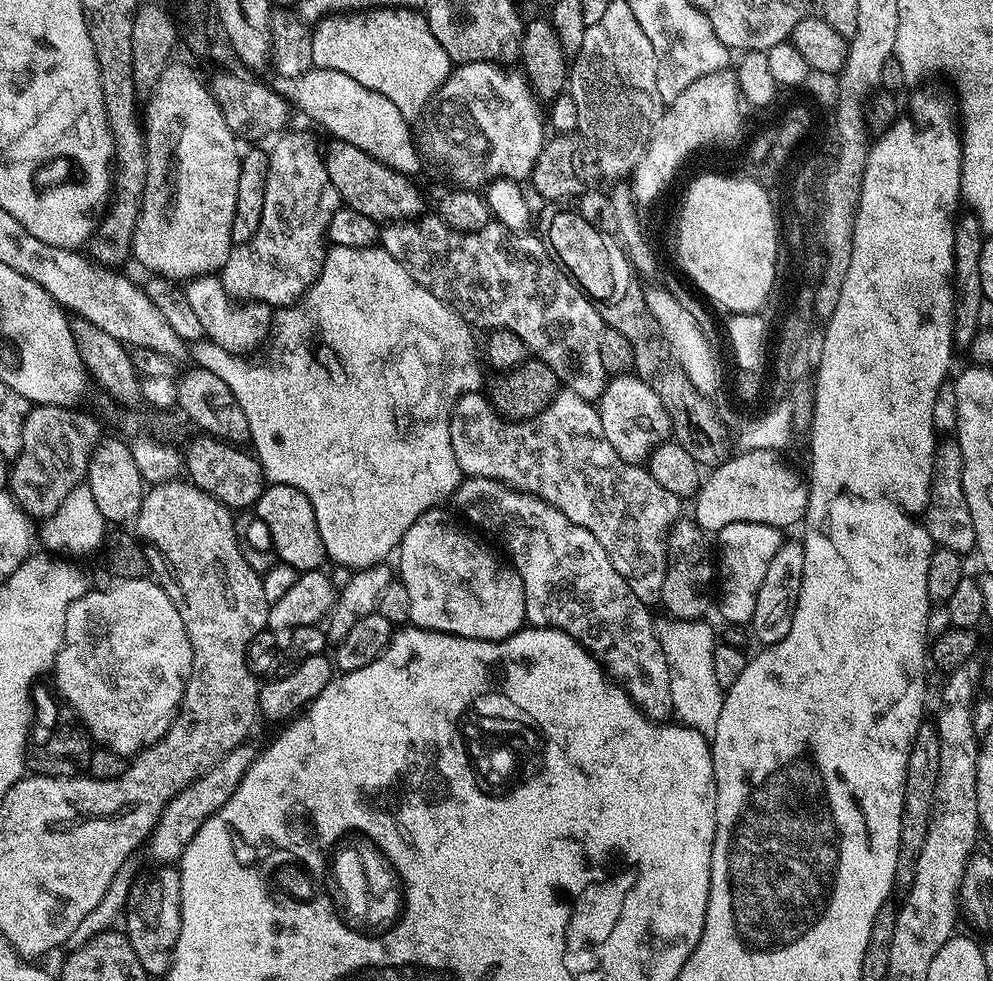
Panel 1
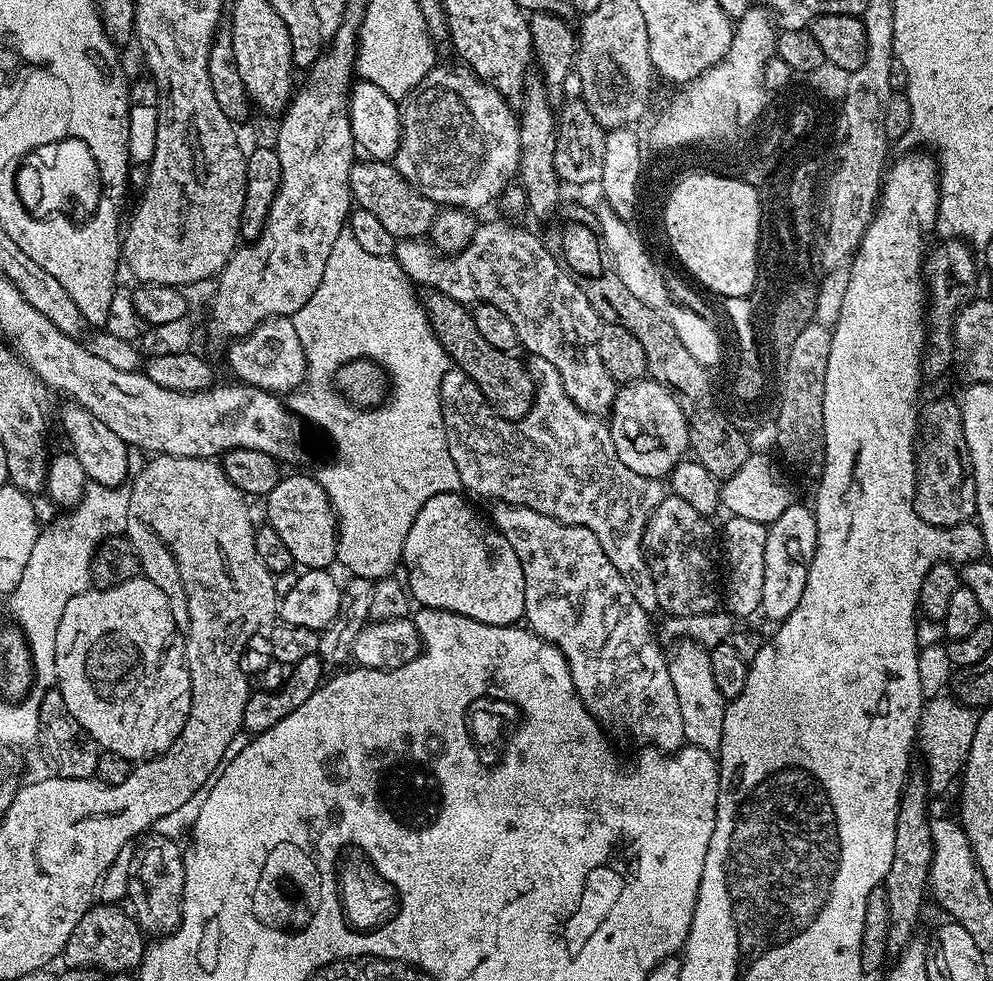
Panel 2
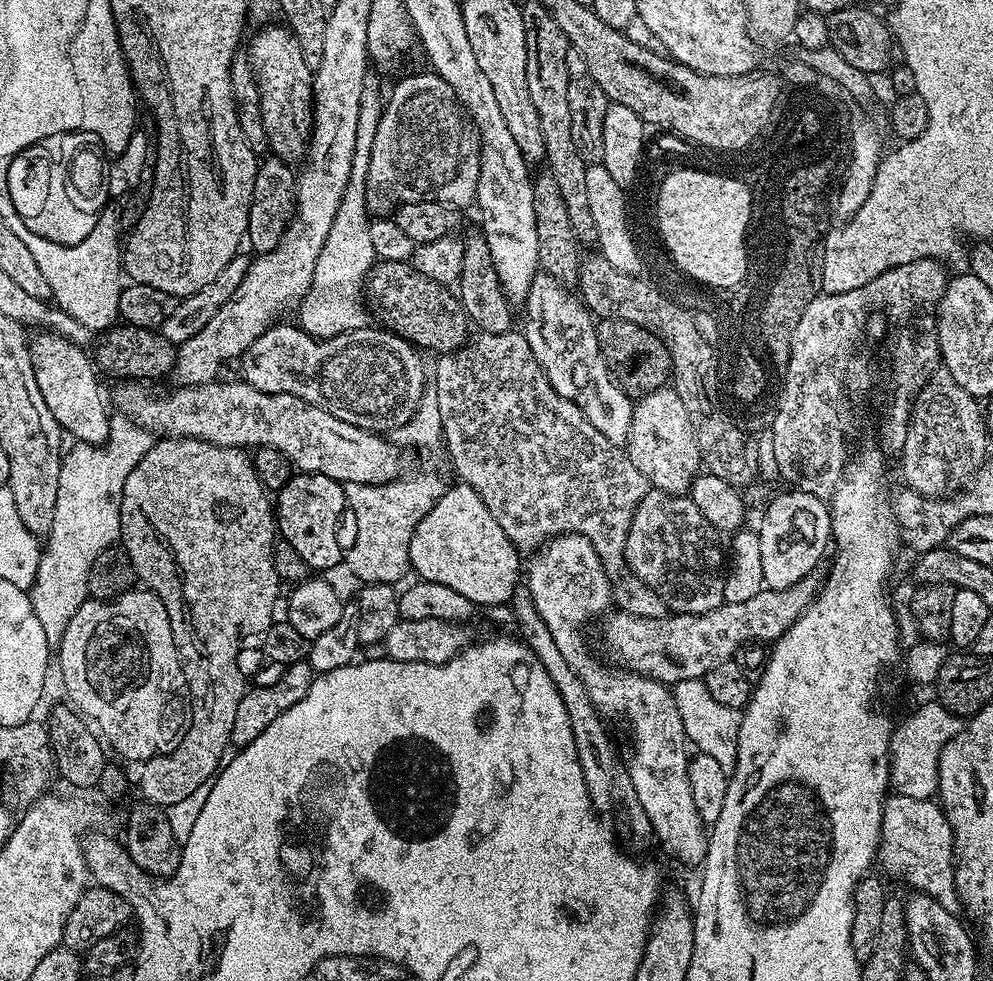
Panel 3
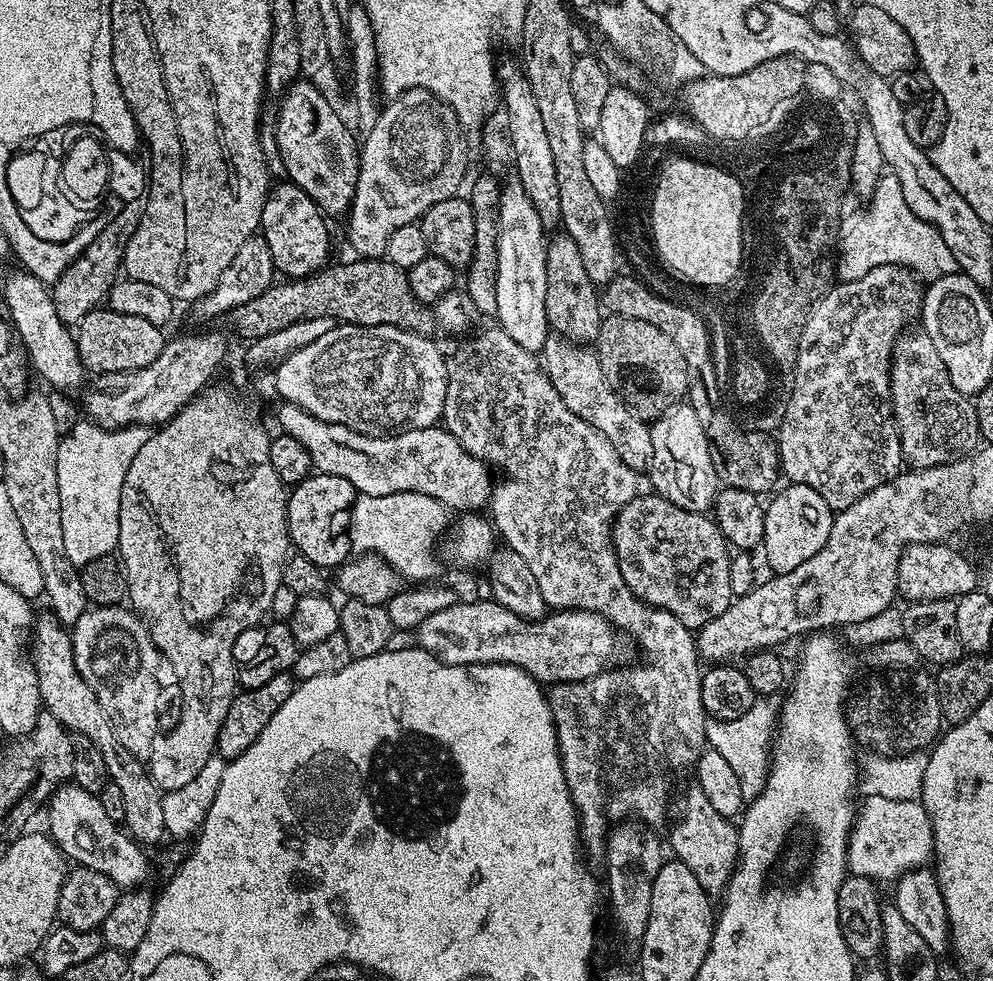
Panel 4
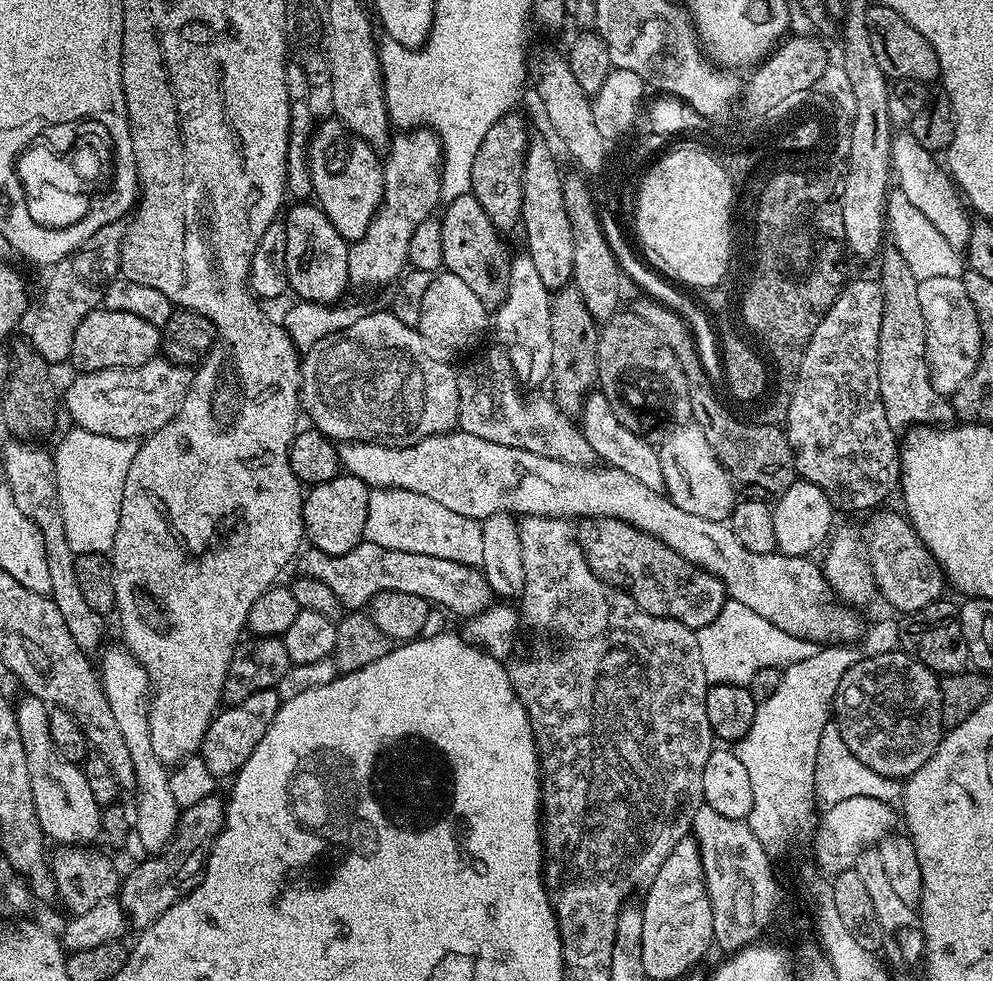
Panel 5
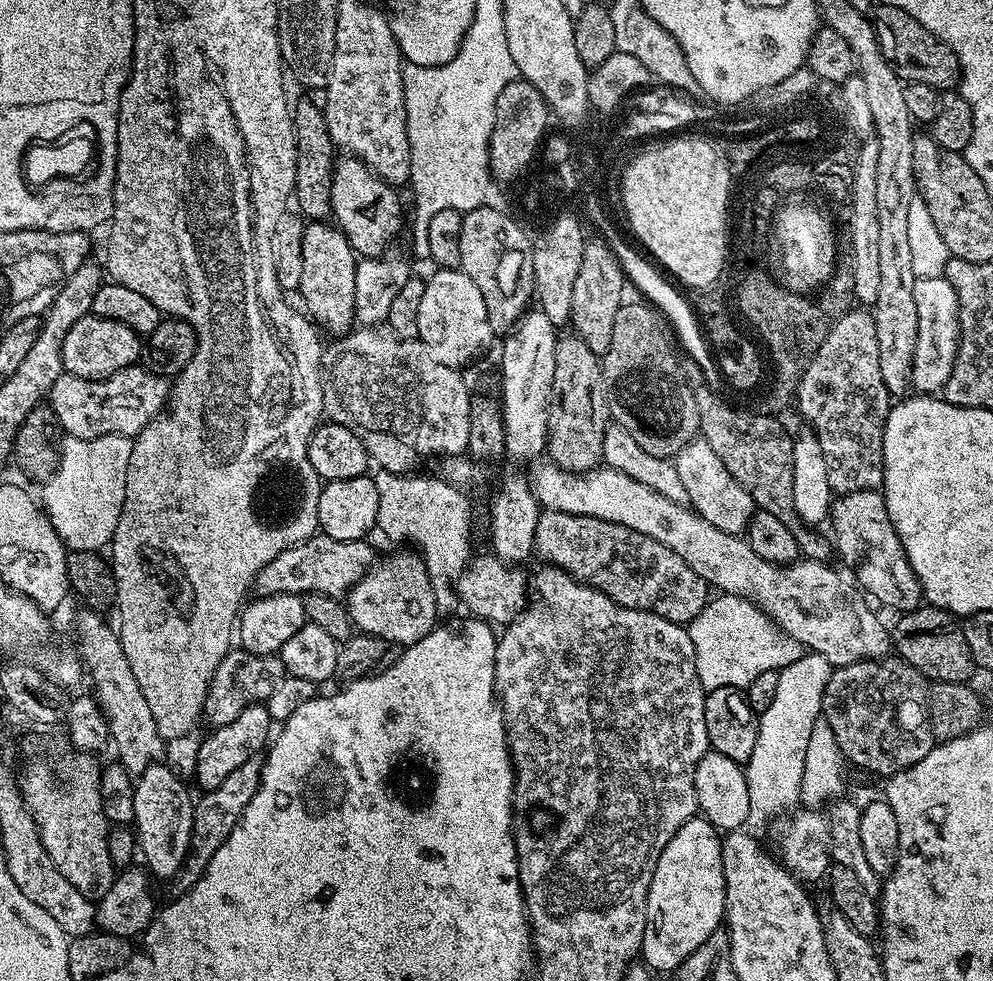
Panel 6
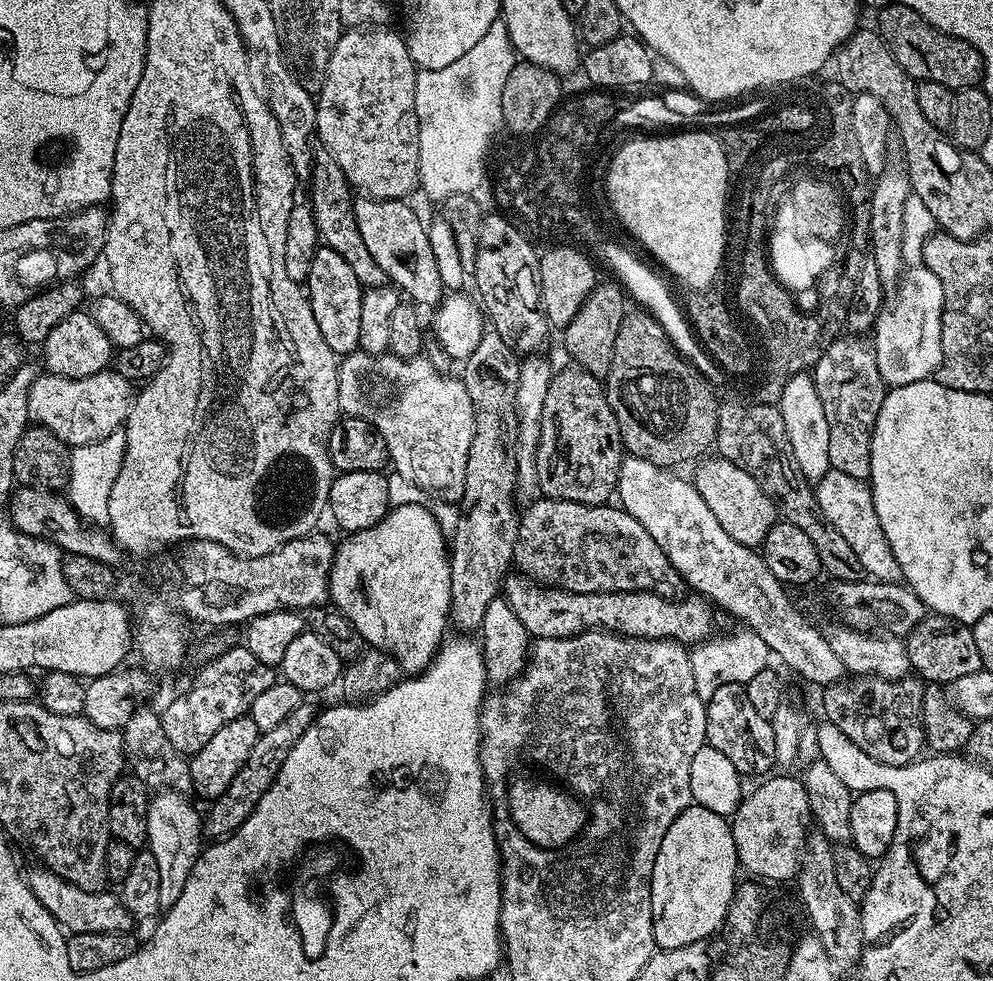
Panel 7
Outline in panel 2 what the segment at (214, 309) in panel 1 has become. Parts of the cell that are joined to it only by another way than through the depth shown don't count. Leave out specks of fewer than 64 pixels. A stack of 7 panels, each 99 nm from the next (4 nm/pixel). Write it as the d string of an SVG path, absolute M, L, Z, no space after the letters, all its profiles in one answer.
M287 316L263 320L249 336L241 336L239 340L231 341L227 348L228 364L236 375L233 377L249 388L260 388L273 394L291 394L305 383L308 363L298 342L298 334Z

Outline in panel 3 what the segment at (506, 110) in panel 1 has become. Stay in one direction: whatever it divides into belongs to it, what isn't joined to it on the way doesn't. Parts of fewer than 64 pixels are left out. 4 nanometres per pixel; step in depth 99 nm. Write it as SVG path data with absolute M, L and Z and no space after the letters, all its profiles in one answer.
M431 70L400 80L388 92L381 121L370 153L368 174L369 193L381 192L395 202L411 202L421 198L461 196L468 202L475 201L478 174L480 173L480 135L460 105L460 99L450 90L441 76Z

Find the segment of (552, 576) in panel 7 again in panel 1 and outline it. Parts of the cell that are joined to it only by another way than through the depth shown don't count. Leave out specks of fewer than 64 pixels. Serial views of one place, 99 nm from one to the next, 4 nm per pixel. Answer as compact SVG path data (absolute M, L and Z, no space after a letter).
M681 518L668 531L668 569L666 582L662 582L660 604L665 608L669 617L678 620L699 620L704 611L714 604L714 581L718 576L718 568L714 563L714 548L708 545L709 533L696 524L692 518Z

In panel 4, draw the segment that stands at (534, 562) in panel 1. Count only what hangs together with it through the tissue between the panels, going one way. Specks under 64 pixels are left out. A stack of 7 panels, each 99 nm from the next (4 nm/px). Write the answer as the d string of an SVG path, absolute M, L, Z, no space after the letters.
M692 782L684 796L684 809L672 828L672 848L676 851L673 852L675 859L690 866L694 878L698 878L698 886L702 886L709 898L723 897L740 854L740 833L729 817L718 814L718 810L710 806L710 798L702 791L699 783Z

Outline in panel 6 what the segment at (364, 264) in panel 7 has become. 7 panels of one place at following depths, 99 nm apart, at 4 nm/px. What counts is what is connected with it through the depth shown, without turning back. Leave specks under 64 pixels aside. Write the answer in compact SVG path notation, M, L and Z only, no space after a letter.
M310 98L295 99L292 118L296 138L296 165L294 166L294 204L299 215L312 222L324 222L332 215L330 186L332 185L332 166L334 145L330 130L326 126L321 105Z

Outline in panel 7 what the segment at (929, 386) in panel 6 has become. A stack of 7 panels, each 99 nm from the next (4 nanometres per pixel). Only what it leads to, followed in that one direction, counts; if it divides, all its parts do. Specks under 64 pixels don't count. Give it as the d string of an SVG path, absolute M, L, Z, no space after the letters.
M909 267L899 277L900 289L896 297L889 299L880 309L874 325L874 347L878 358L878 374L884 379L885 385L897 388L910 382L929 379L940 367L942 362L942 342L940 341L940 315L944 309L942 282L926 267Z

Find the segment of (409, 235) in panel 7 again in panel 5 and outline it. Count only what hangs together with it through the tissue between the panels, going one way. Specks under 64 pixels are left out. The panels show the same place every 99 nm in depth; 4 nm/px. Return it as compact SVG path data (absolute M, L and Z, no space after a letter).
M322 119L308 141L308 169L315 203L330 218L334 230L349 242L362 238L384 197L384 172L377 149L355 136L341 120Z

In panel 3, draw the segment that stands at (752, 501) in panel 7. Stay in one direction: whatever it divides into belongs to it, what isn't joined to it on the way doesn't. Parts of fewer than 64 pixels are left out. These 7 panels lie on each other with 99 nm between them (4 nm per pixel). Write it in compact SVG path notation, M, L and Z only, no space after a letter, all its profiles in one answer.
M675 387L659 388L635 401L626 455L630 462L634 462L636 469L647 478L649 485L655 491L674 494L675 496L691 493L694 478L700 475L702 471L702 461L698 442L694 438L694 430L690 426L690 414L686 414L686 406L682 406L682 398L677 394Z

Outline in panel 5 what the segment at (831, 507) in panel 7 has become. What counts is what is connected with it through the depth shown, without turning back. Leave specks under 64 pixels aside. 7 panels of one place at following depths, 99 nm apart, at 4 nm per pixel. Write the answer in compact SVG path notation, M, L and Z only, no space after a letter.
M897 511L898 513L879 512L875 513L877 516L873 518L868 533L865 531L862 536L862 548L868 554L868 565L876 583L879 599L882 598L890 607L897 608L897 613L900 614L922 610L922 606L933 604L936 600L941 599L943 592L940 591L946 588L944 572L938 566L934 554L930 554L930 550L922 542L922 538L918 538L918 534L913 530L912 525L899 511Z

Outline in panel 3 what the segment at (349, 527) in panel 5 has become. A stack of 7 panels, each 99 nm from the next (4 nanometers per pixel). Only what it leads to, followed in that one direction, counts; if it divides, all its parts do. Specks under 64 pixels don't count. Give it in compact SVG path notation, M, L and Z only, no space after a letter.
M296 472L274 496L274 519L279 539L290 542L294 550L308 564L309 569L332 568L341 563L340 536L336 531L340 528L340 515L345 515L346 501L344 485L334 478L326 478L326 474L313 472Z

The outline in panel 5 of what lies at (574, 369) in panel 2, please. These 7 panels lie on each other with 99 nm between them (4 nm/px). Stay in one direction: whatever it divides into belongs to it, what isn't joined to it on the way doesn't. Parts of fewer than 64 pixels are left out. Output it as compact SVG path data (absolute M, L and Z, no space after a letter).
M593 391L584 399L578 413L578 427L584 433L586 442L590 442L597 461L603 462L610 468L626 470L626 474L638 478L638 482L642 482L642 486L650 486L650 490L659 492L663 489L664 479L660 469L659 451L655 447L651 448L644 441L647 439L641 433L632 432L626 426L622 426L622 422L618 422L618 414L614 414L614 410L610 406L610 402L606 402L603 392Z

